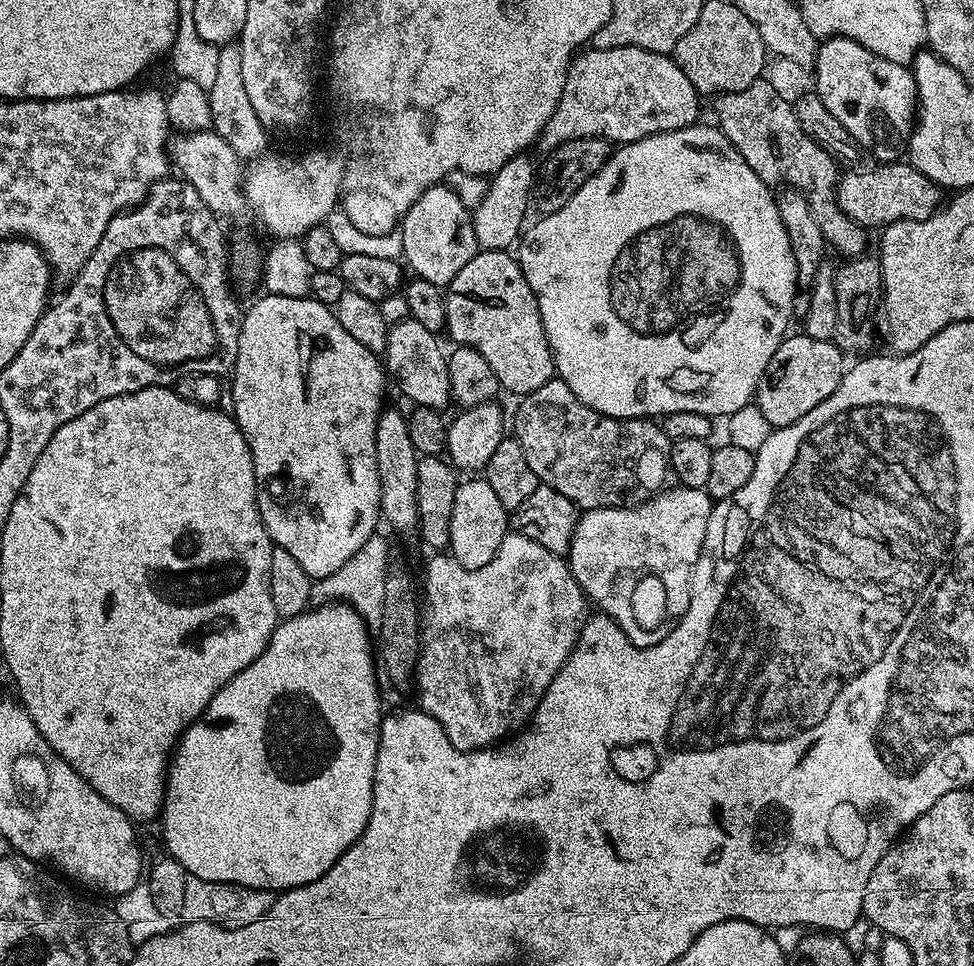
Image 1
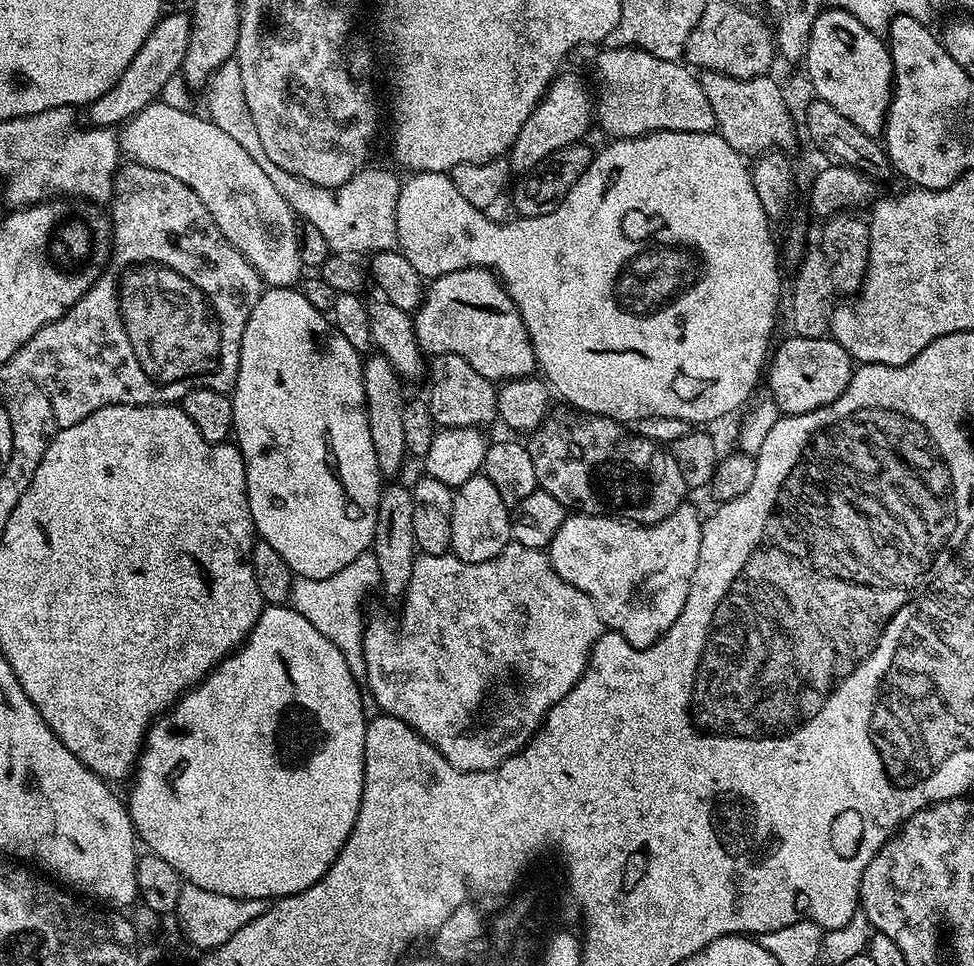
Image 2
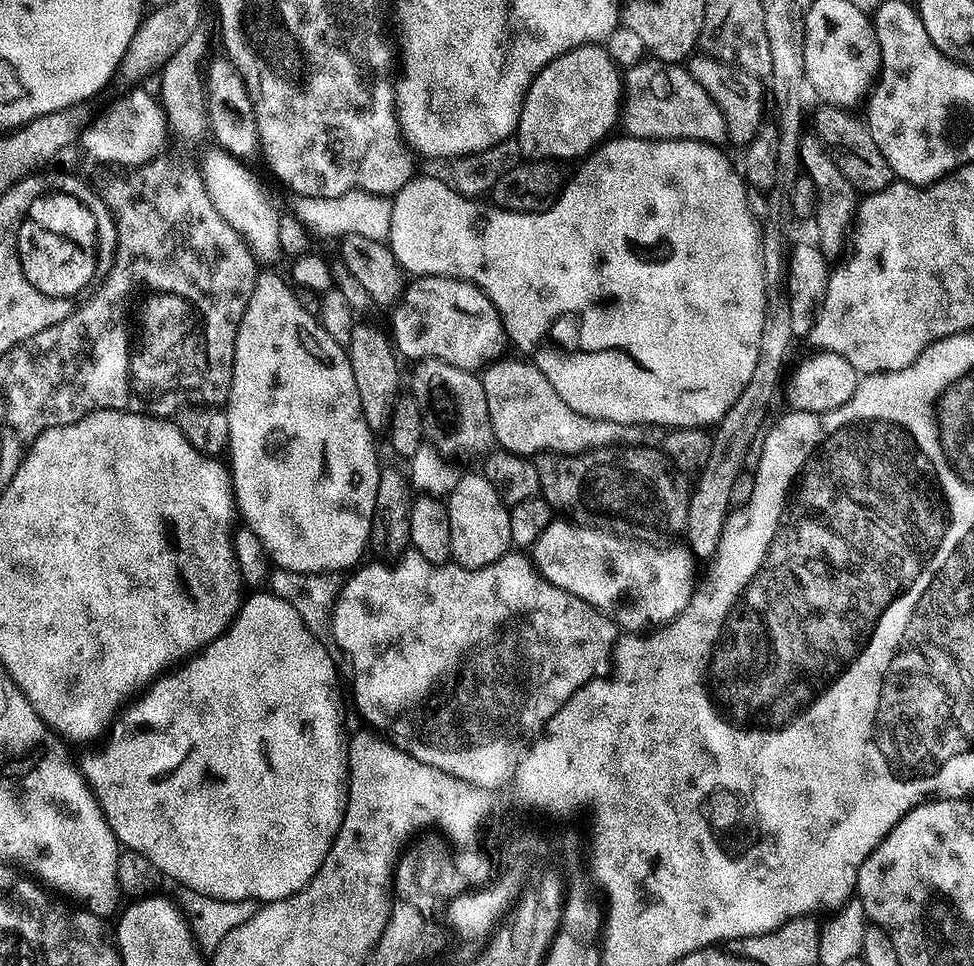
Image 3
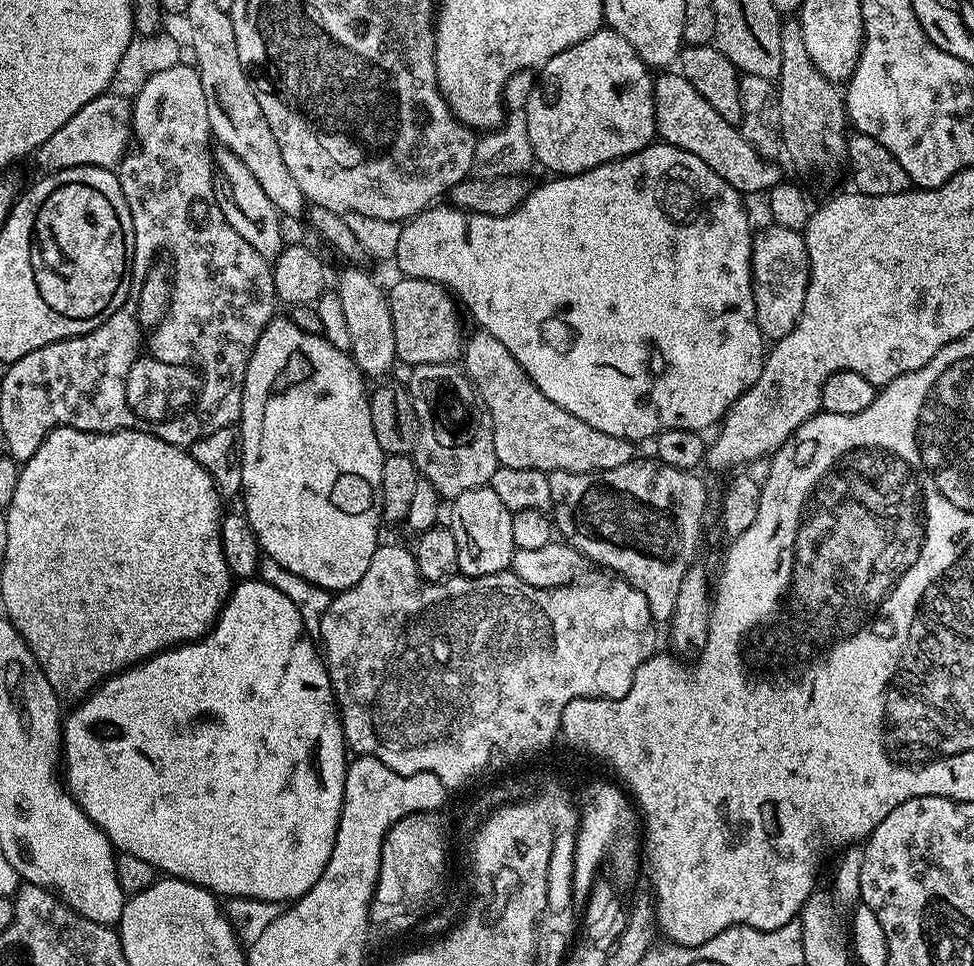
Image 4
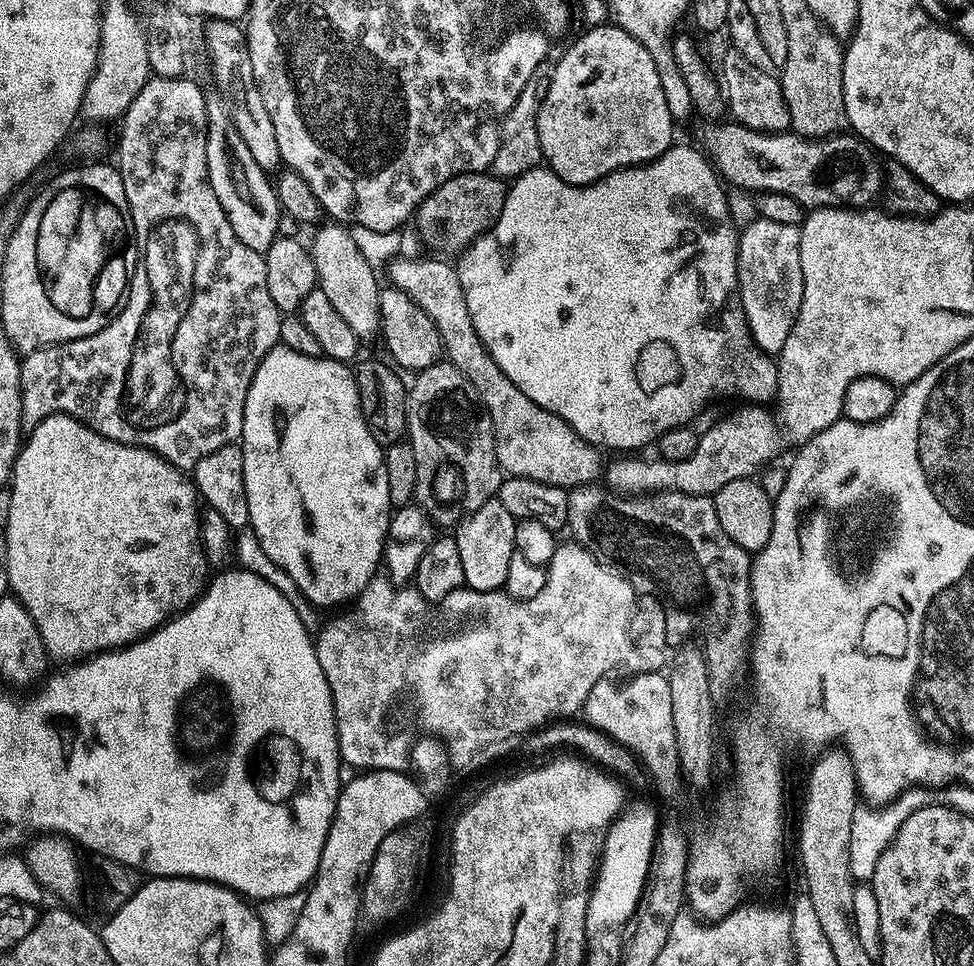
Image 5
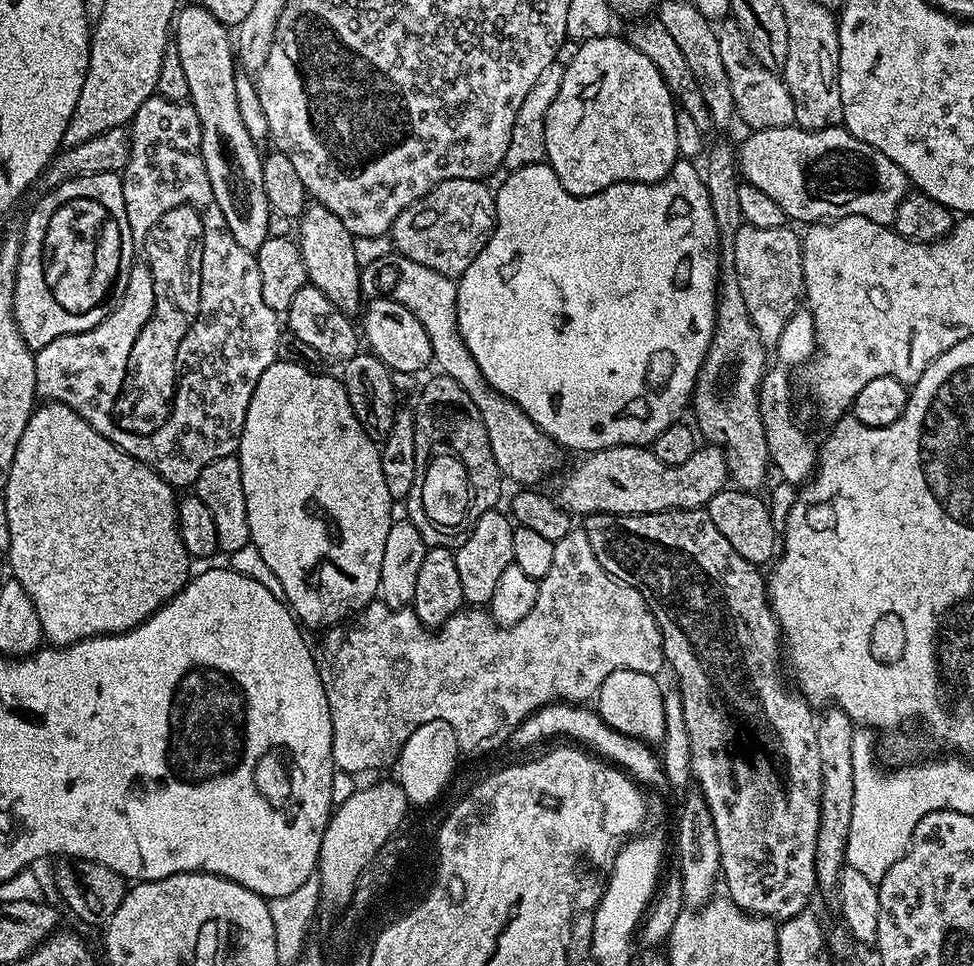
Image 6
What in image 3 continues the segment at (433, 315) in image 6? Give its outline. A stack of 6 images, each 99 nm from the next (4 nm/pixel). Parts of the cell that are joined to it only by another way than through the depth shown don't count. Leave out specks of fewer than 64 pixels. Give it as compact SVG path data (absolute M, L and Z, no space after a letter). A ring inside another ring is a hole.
M497 358L483 369L480 385L490 410L492 439L503 451L535 458L557 452L560 456L578 456L601 450L620 448L660 448L665 429L658 424L623 424L578 414L550 386L550 378L527 359Z

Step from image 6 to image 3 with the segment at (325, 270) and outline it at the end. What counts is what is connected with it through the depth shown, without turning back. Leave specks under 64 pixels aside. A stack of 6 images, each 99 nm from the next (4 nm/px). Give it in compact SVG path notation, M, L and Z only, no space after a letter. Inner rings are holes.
M358 322L350 334L346 351L350 358L350 366L354 370L354 386L358 386L358 394L362 398L362 412L366 422L374 430L387 429L396 405L396 398L402 392L400 388L401 361L398 359L391 335L385 329L383 332L376 324Z

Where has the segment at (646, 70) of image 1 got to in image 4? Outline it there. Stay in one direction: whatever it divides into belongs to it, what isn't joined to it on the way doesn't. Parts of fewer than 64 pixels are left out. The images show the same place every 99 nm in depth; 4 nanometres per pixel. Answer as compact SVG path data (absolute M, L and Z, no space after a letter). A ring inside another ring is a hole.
M664 70L655 77L656 90L656 131L659 139L665 144L673 144L675 148L686 150L694 154L694 158L702 158L714 174L718 174L730 186L734 186L737 192L767 193L768 189L780 183L782 173L778 163L760 156L743 137L739 127L733 126L694 90L694 86L683 74L676 70Z

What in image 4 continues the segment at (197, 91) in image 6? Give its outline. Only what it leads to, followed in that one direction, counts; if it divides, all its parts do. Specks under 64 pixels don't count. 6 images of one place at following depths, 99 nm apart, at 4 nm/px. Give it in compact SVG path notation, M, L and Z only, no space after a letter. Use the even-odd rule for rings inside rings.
M225 148L213 153L213 176L215 178L216 201L230 226L245 238L264 260L275 261L284 247L282 241L281 215L266 196L254 174L238 156Z

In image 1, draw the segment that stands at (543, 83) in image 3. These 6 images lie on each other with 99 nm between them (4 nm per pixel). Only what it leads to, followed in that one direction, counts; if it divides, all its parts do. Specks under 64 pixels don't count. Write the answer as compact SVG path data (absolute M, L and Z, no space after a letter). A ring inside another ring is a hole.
M521 154L510 158L506 166L502 166L497 172L493 172L487 181L488 189L485 197L472 212L472 225L476 235L476 243L481 249L490 252L508 250L519 241L522 229L525 227L524 215L530 206L530 193L534 188L534 166L528 154Z

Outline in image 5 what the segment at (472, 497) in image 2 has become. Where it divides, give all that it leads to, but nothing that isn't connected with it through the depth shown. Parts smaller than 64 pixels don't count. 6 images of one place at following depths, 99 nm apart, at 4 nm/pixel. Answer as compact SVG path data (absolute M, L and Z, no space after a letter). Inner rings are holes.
M493 498L455 525L454 535L467 587L483 592L495 592L504 588L506 570L510 570L510 558L516 553L516 522L516 517L510 514L510 510L506 510L506 506L502 506L500 499Z

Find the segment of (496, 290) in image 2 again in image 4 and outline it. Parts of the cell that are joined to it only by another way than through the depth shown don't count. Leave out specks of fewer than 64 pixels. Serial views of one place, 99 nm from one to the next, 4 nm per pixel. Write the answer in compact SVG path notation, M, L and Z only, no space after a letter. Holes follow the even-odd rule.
M413 276L400 278L393 288L387 289L390 318L394 318L394 346L397 361L402 365L418 364L451 364L459 361L462 356L462 335L460 336L460 316L456 313L457 301L453 293L443 284L432 280L419 280Z

